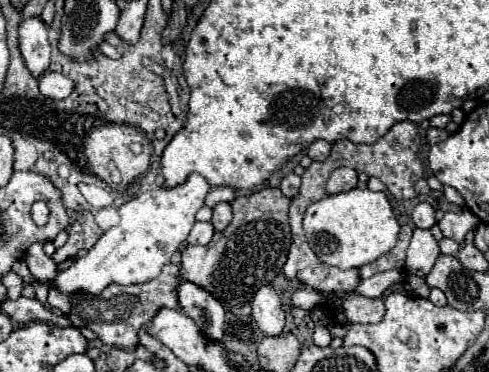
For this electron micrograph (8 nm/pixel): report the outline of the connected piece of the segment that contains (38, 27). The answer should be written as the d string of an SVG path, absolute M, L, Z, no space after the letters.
M26 18L20 22L20 50L26 60L26 66L38 78L50 64L50 42L48 42L48 26L42 18Z

